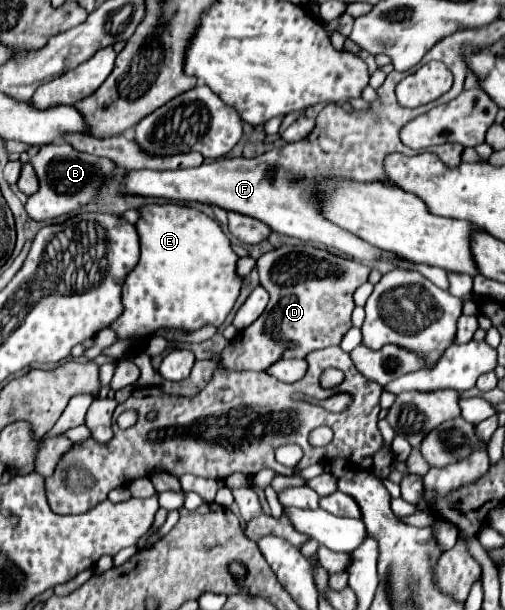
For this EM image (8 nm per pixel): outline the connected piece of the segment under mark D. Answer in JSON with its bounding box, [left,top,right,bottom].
[133,245,369,397]

